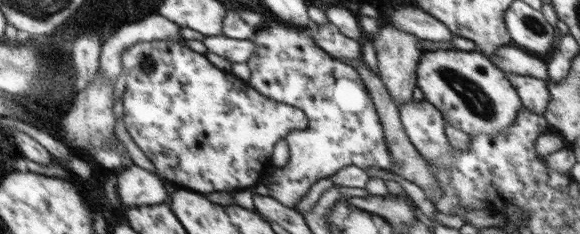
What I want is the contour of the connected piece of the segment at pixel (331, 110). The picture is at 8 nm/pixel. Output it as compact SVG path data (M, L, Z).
M273 17L255 32L253 42L257 50L246 62L250 69L249 84L271 100L301 109L308 120L306 130L291 130L287 134L289 159L282 169L275 168L265 182L269 196L295 209L312 184L346 166L393 172L378 112L355 68L319 49L304 29L281 24Z

